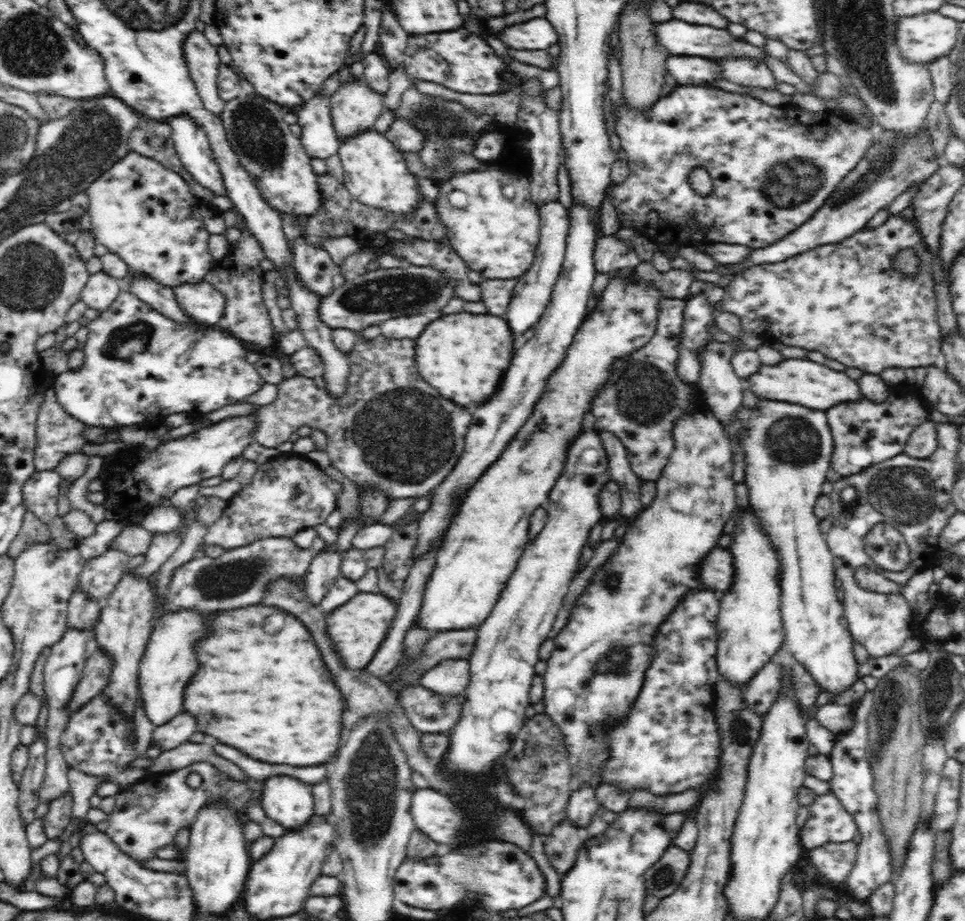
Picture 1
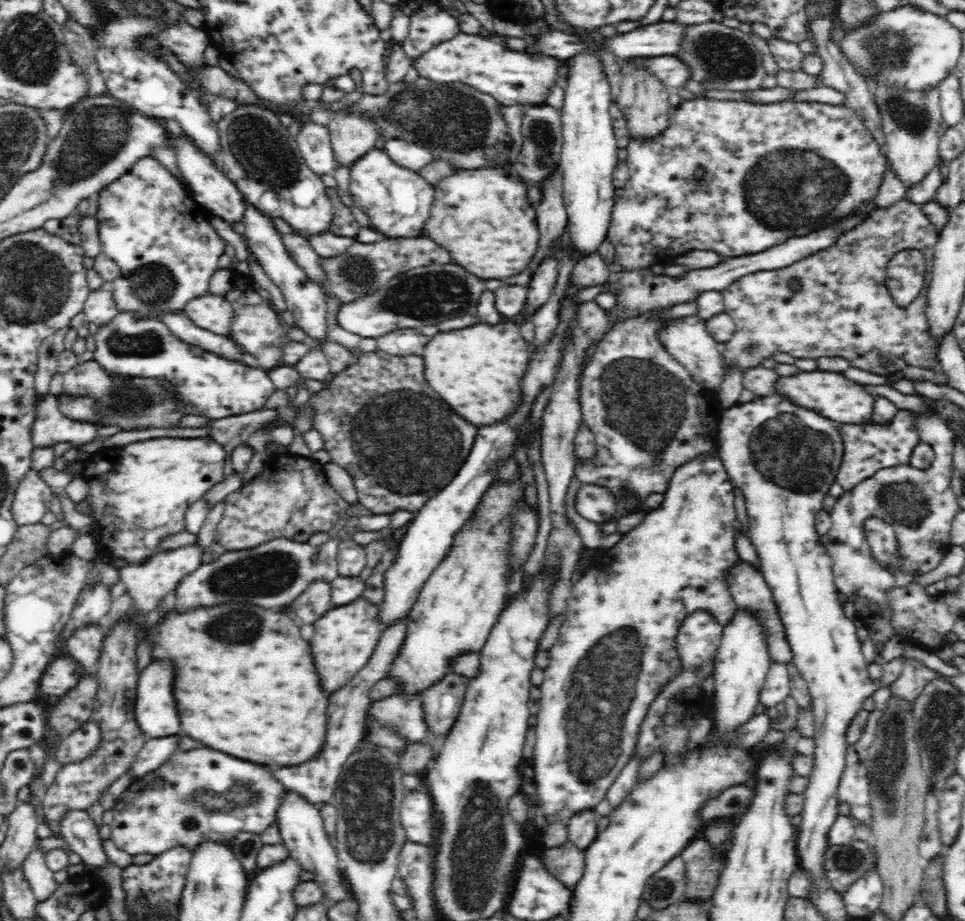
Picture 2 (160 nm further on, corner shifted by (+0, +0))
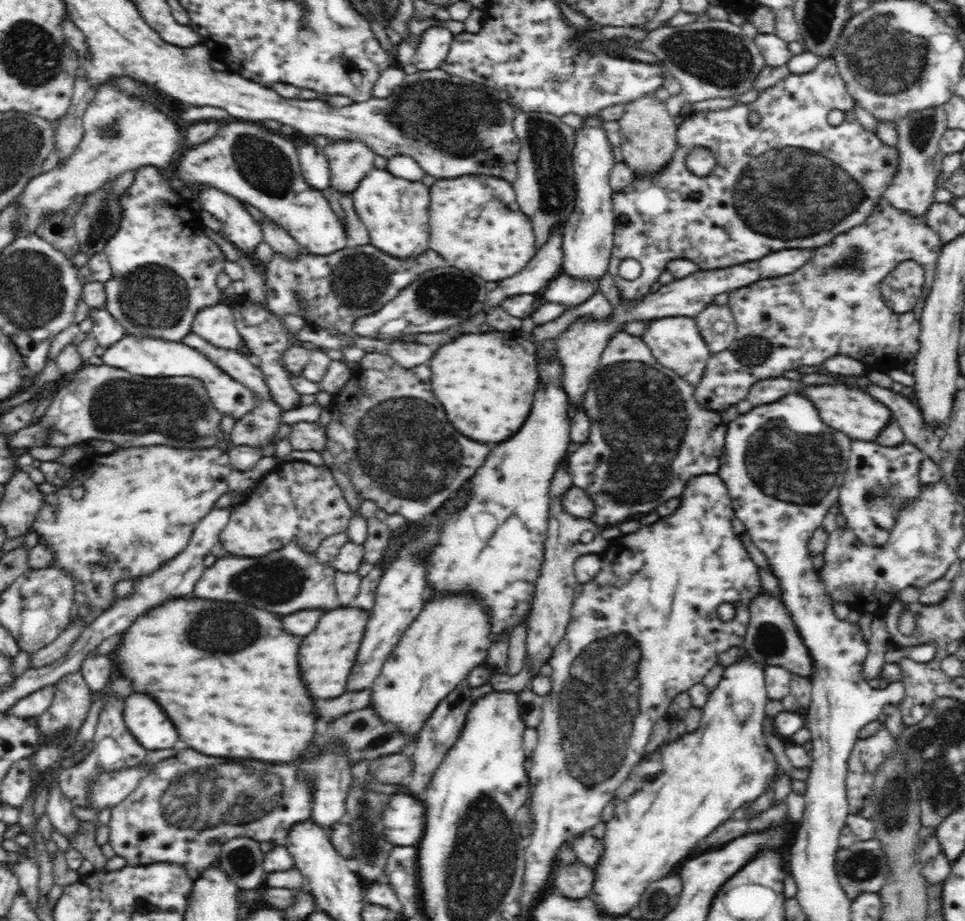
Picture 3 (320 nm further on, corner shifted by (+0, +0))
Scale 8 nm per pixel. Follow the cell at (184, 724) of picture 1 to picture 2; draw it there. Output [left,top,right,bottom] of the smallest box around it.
[129,734,182,780]

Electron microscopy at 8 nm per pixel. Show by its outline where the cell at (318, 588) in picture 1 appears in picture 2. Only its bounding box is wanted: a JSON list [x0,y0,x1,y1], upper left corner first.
[289,580,333,624]

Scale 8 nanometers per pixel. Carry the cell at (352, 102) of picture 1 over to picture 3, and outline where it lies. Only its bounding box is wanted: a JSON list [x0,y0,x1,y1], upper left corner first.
[323,140,375,194]

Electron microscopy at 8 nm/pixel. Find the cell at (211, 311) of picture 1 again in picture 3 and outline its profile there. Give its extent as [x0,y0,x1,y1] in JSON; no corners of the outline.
[192,302,246,352]

